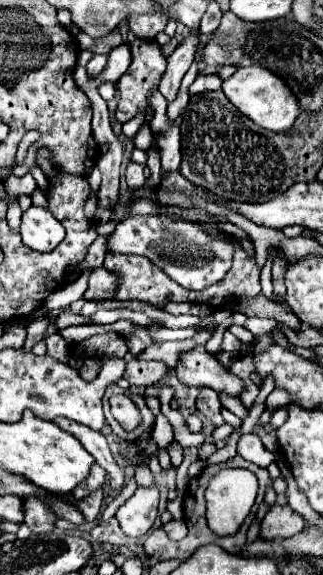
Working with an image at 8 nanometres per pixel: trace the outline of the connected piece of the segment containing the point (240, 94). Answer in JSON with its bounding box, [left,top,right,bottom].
[221,65,301,131]

